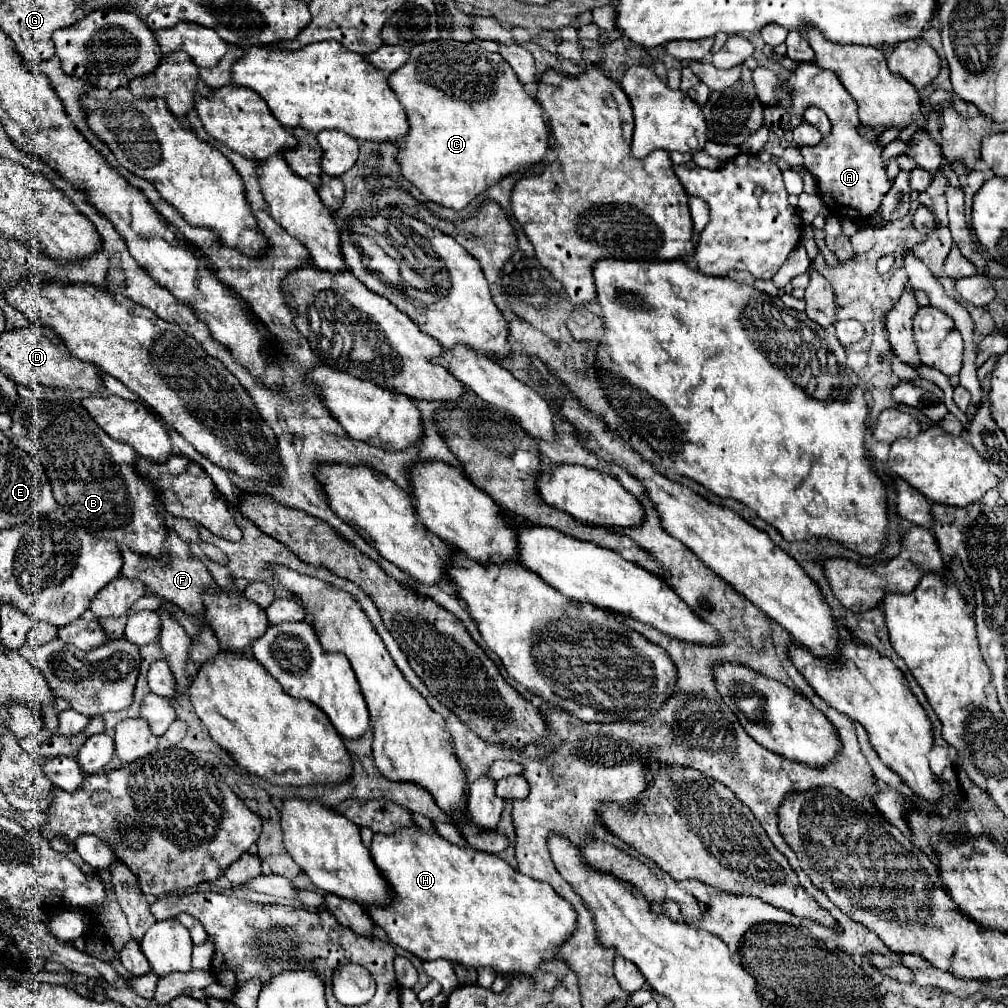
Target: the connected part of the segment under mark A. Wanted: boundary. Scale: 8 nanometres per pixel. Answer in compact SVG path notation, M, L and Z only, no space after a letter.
M801 62L791 74L787 88L793 96L791 108L801 108L803 112L803 108L819 106L831 120L832 130L829 136L816 146L800 148L809 172L817 178L821 200L837 218L849 218L857 222L869 220L879 210L883 196L893 186L893 182L885 174L885 162L881 160L883 144L879 142L879 138L865 138L857 132L857 128L861 126L857 104L845 90L845 86L839 82L839 78L829 70L823 70L811 62Z

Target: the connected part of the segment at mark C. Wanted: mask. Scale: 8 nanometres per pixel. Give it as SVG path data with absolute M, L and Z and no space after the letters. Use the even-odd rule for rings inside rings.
M455 40L425 42L413 46L407 64L389 74L389 86L405 106L411 124L407 138L399 142L401 174L439 206L463 210L505 176L523 166L545 162L551 134L543 108L525 92L513 68L497 52L491 54L477 44Z

